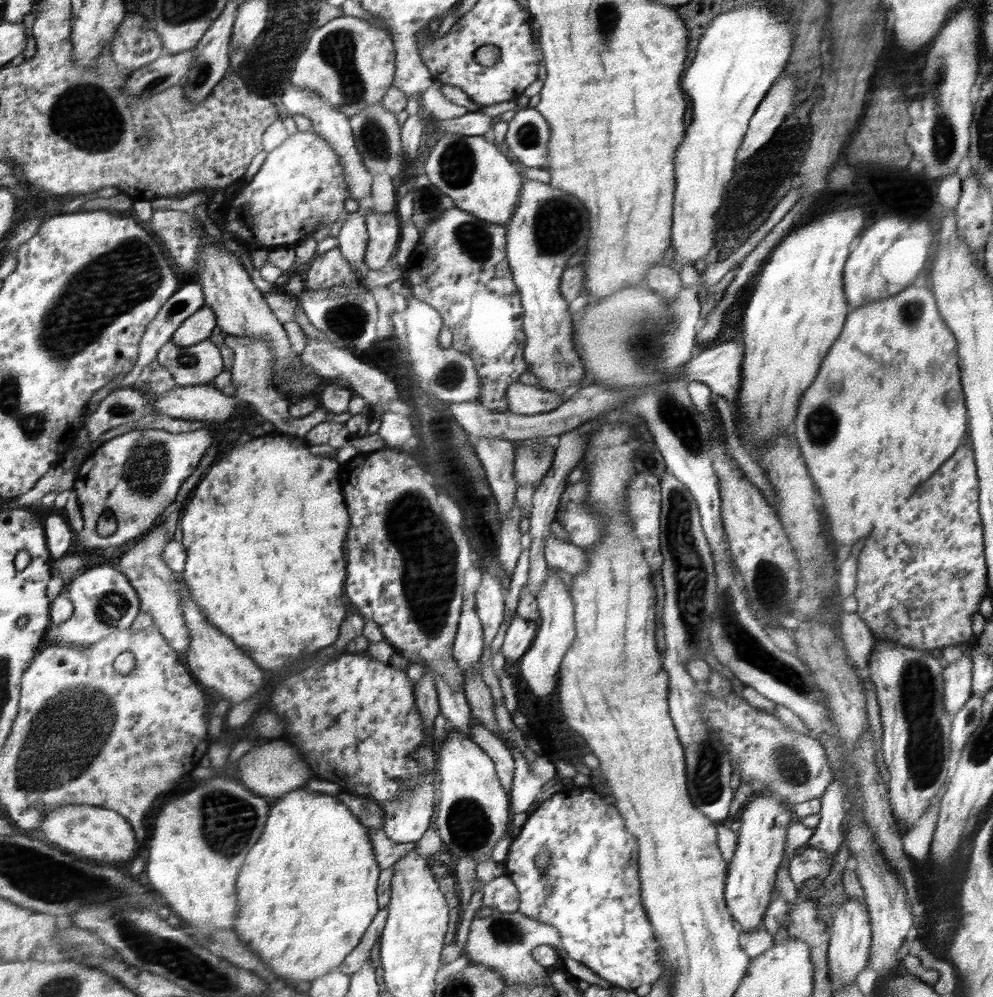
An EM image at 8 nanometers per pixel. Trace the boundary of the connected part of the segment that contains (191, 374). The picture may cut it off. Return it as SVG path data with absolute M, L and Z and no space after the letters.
M211 338L194 346L170 342L159 352L158 360L182 386L211 385L226 367L223 349Z

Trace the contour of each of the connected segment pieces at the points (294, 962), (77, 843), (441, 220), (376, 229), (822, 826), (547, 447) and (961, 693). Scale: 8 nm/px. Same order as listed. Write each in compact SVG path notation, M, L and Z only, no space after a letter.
M294 790L278 798L272 806L272 816L268 816L268 832L260 836L260 844L252 848L248 864L243 865L238 885L244 918L236 924L236 932L240 941L260 952L264 965L268 964L282 980L312 981L339 969L378 915L376 884L381 868L374 859L368 827L360 824L337 797Z
M69 804L49 812L44 817L46 820L41 834L46 834L50 840L66 846L68 850L80 852L100 862L128 862L138 858L138 836L135 828L128 817L120 812L88 804Z
M452 208L452 210L446 210L444 216L438 216L434 222L430 222L428 228L424 228L421 232L418 244L413 250L412 256L408 261L408 264L403 269L403 277L408 280L413 292L413 296L422 300L426 304L435 308L443 320L443 326L447 326L452 333L451 347L458 352L467 354L473 361L474 366L481 384L481 391L478 400L482 403L482 406L486 410L492 412L507 412L507 388L515 382L519 381L520 375L527 372L529 364L524 360L524 355L527 346L527 335L523 328L523 305L522 305L522 293L519 291L519 287L515 284L514 274L511 272L510 264L507 259L507 230L502 225L496 225L494 222L486 222L476 218L473 214L462 210L461 208Z
M374 209L365 213L367 217L367 232L370 240L365 252L368 270L380 270L392 258L400 226L396 214L376 212Z
M833 780L821 800L820 822L814 834L807 840L807 846L829 855L836 856L840 844L844 841L843 825L847 816L846 786Z
M526 439L514 452L514 478L517 488L530 484L532 489L541 486L546 474L555 464L554 441L547 439Z
M970 651L965 652L958 662L946 664L947 670L944 671L946 711L952 718L967 705L971 698L972 669L974 667L971 657Z

